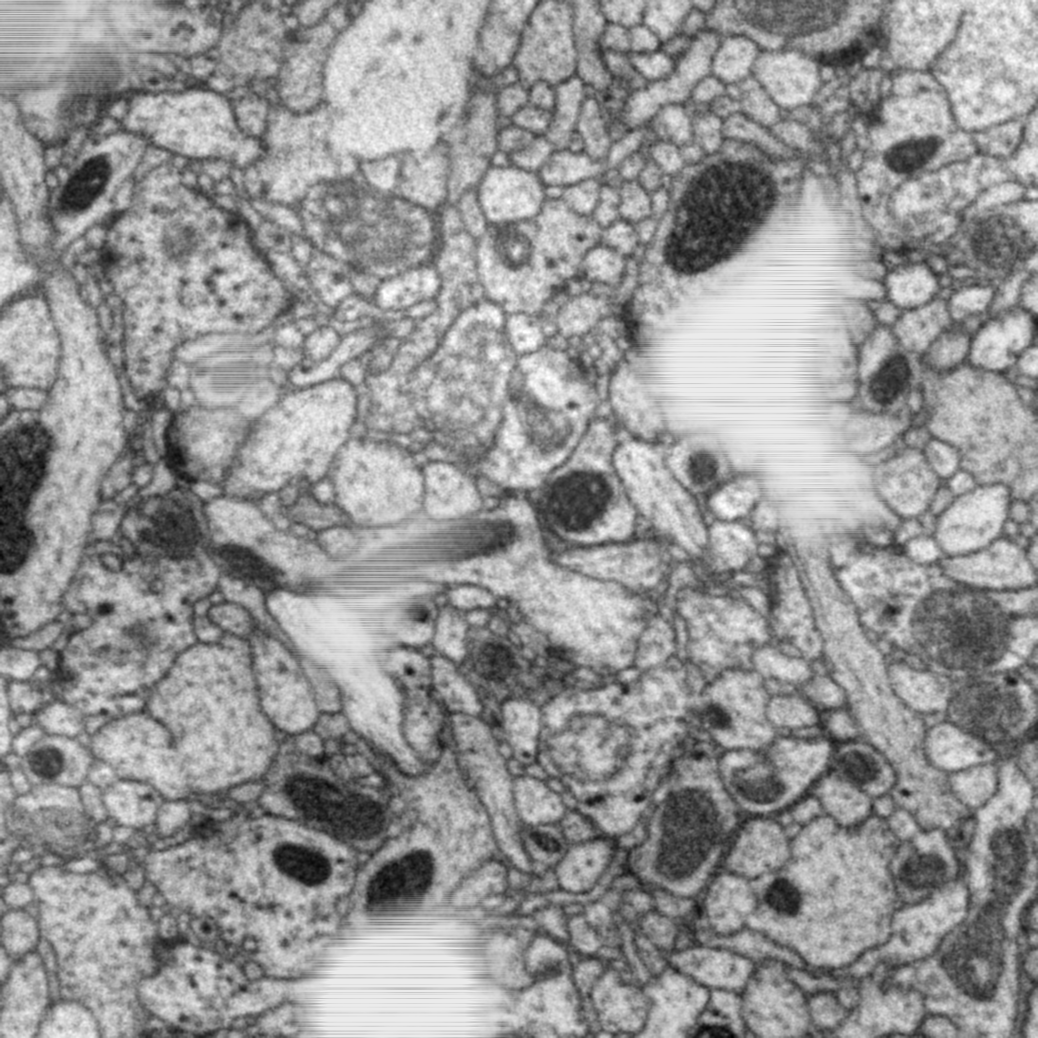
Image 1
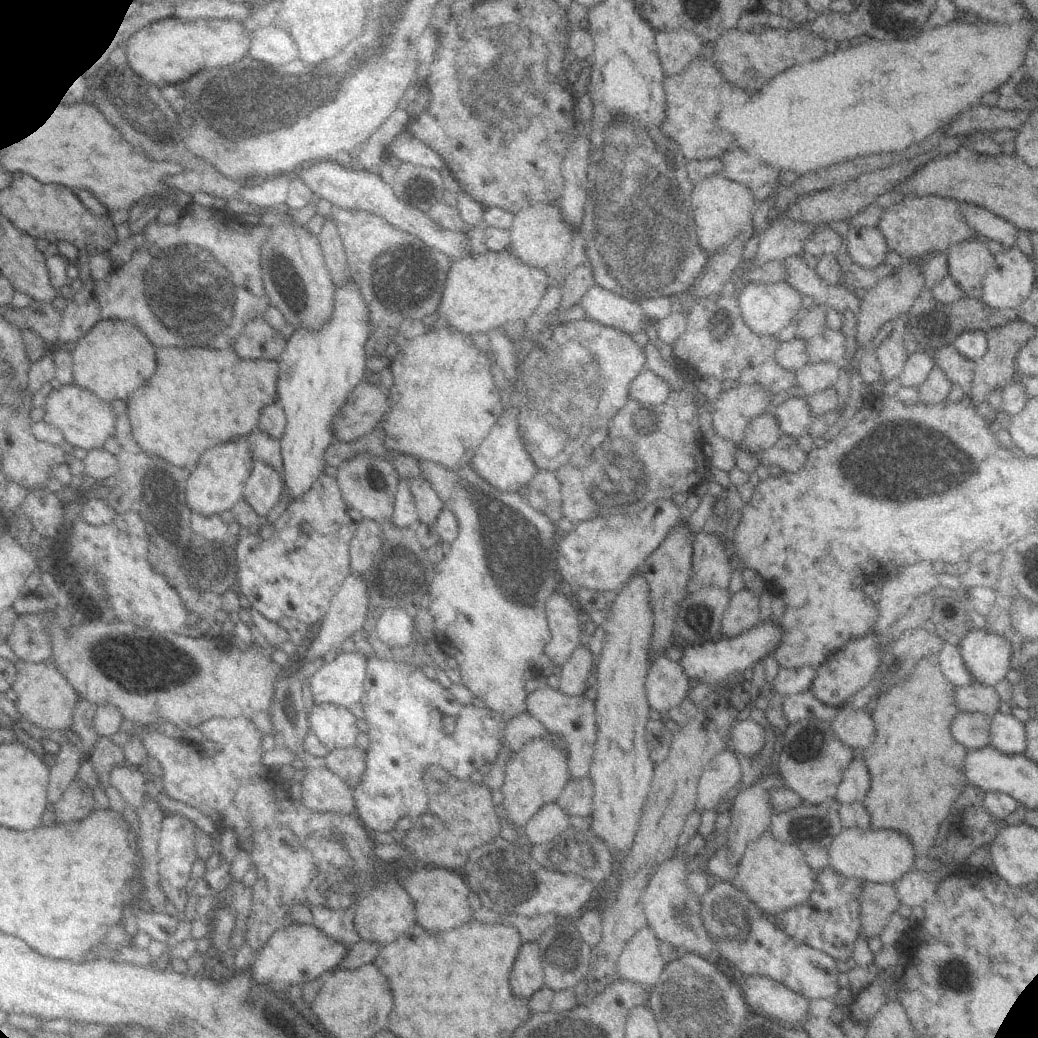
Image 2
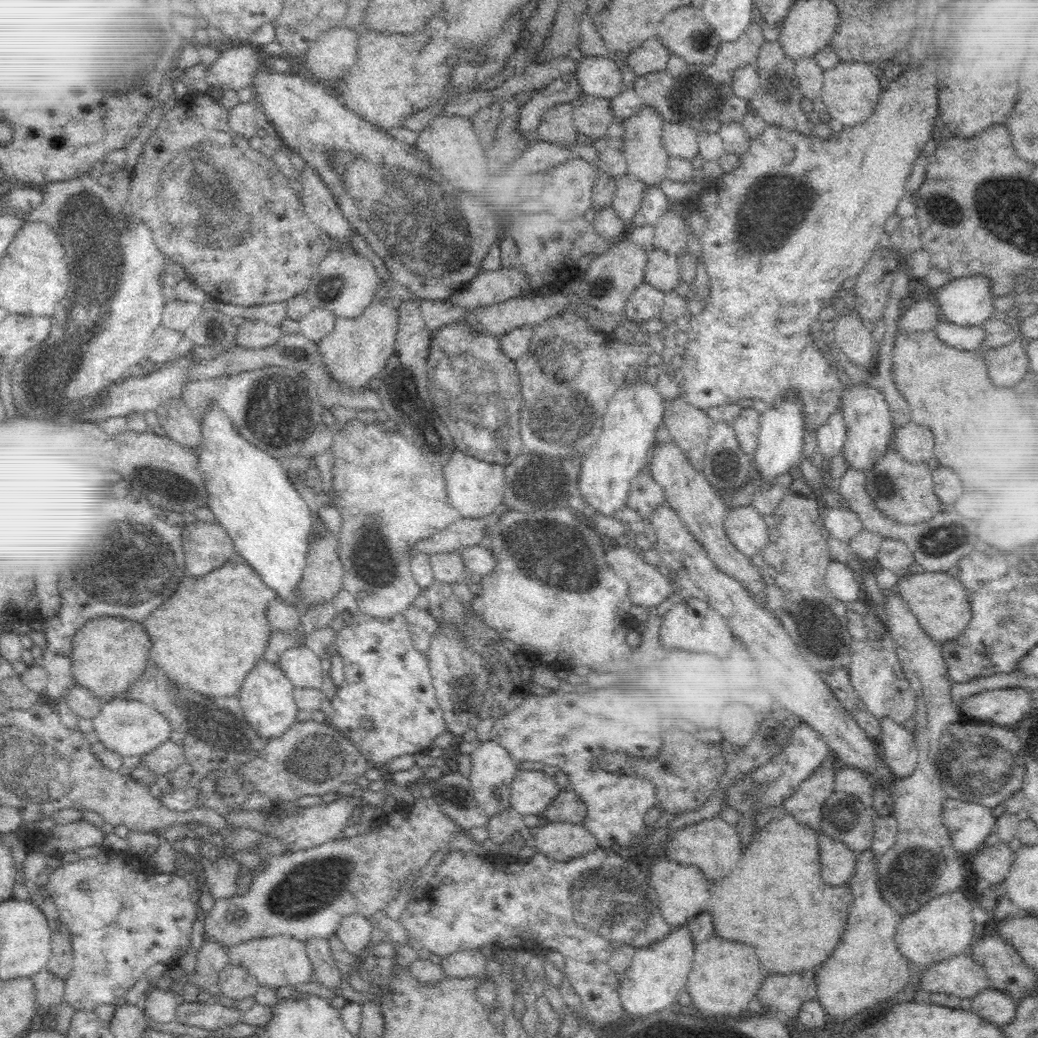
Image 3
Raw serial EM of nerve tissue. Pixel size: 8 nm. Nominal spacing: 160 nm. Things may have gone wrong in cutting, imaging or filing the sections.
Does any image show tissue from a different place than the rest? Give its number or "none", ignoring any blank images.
none

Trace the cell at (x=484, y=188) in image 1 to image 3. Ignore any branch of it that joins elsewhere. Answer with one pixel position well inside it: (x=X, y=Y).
(x=568, y=188)

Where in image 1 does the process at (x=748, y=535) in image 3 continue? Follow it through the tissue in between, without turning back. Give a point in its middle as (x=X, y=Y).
(x=732, y=544)

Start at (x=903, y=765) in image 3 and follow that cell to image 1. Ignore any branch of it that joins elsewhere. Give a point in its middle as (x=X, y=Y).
(x=949, y=748)

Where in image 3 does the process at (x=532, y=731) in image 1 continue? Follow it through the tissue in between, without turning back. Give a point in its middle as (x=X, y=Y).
(x=492, y=772)

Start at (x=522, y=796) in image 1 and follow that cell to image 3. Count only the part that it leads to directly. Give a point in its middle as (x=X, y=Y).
(x=532, y=791)

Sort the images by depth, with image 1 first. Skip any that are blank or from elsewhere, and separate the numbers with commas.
1, 2, 3

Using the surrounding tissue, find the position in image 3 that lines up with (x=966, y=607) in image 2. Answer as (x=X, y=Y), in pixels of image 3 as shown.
(x=910, y=286)

